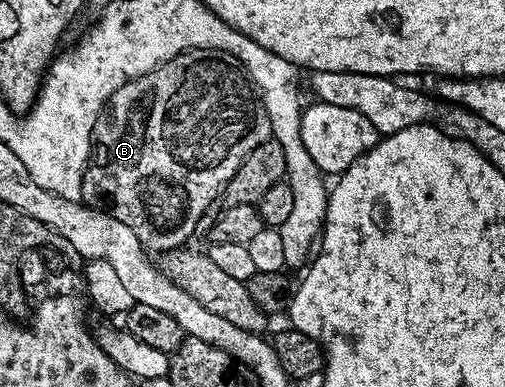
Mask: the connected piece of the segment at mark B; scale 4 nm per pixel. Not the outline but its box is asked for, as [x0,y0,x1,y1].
[82,48,271,254]

